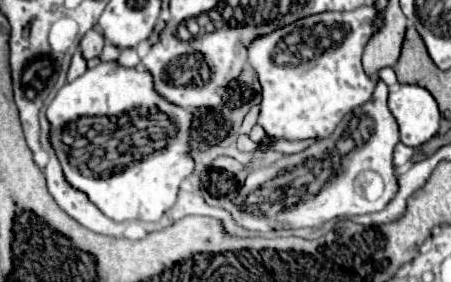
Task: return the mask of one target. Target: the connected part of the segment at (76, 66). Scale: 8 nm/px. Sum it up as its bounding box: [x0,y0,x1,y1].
[68,51,86,81]

